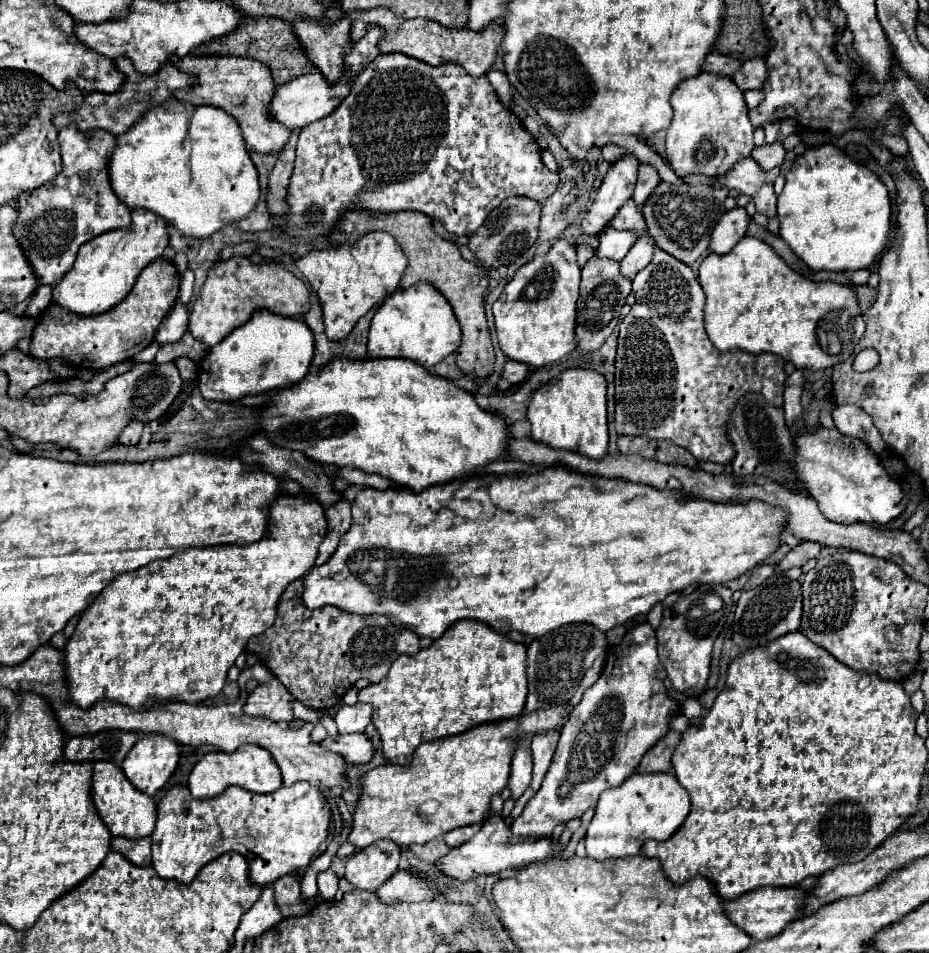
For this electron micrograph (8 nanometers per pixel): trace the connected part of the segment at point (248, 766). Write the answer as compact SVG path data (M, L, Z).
M248 744L232 754L210 752L192 768L192 772L188 776L188 788L190 788L192 796L198 800L220 796L230 786L238 786L238 788L244 788L244 790L256 792L256 794L270 794L270 792L276 792L278 788L282 788L282 776L280 776L276 762L270 756L270 752L256 744Z

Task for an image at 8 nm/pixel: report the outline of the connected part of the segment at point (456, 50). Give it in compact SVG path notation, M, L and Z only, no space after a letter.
M374 8L366 12L356 12L352 16L352 40L354 42L364 36L368 24L378 24L386 30L386 38L380 42L382 52L400 52L400 54L418 58L430 66L438 66L444 62L458 62L460 66L466 68L470 76L486 76L498 56L496 48L484 44L484 32L474 32L470 28L450 30L426 18L412 18L412 20L398 18L390 8Z

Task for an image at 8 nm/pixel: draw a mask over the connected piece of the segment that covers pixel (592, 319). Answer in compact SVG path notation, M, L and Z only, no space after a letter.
M590 258L588 264L582 268L582 284L580 284L580 298L576 304L576 350L582 354L594 352L602 348L608 340L616 324L620 322L620 310L624 306L624 298L630 294L630 280L620 274L620 264L612 260Z

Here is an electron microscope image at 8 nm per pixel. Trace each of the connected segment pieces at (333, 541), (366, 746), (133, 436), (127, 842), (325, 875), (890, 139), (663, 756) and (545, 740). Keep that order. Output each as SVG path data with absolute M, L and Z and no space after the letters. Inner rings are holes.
M342 496L336 504L332 504L332 508L324 508L324 512L328 520L328 530L326 530L324 540L318 546L316 566L324 564L334 554L342 534L350 528L350 502L346 496Z
M346 734L346 736L334 736L334 738L324 738L320 742L324 750L338 752L344 756L348 764L364 764L374 756L372 742L366 734Z
M130 422L124 428L124 432L120 434L118 442L124 444L124 446L136 446L138 440L140 440L140 436L142 436L142 430L144 430L144 424L142 422Z
M112 838L110 848L124 854L136 866L150 866L150 840L148 838Z
M332 870L320 872L318 874L318 894L324 900L330 900L330 898L334 898L336 890L338 890L338 876Z
M882 134L879 138L882 145L887 147L893 155L905 155L908 153L908 144L903 136Z
M674 730L668 732L664 736L664 740L660 740L654 748L650 748L644 754L644 758L638 766L638 772L670 772L670 768L672 768L670 758L672 758L678 742L680 742L680 734Z
M558 730L558 732L548 732L546 736L540 734L540 736L534 736L534 738L532 738L534 778L532 778L532 782L530 782L530 788L516 800L516 806L514 806L514 810L512 810L512 816L514 816L514 818L524 810L526 802L540 790L540 784L542 784L542 780L544 780L544 776L546 776L546 770L548 770L548 766L550 766L552 754L554 754L554 750L556 750L558 734L560 734L560 730Z

